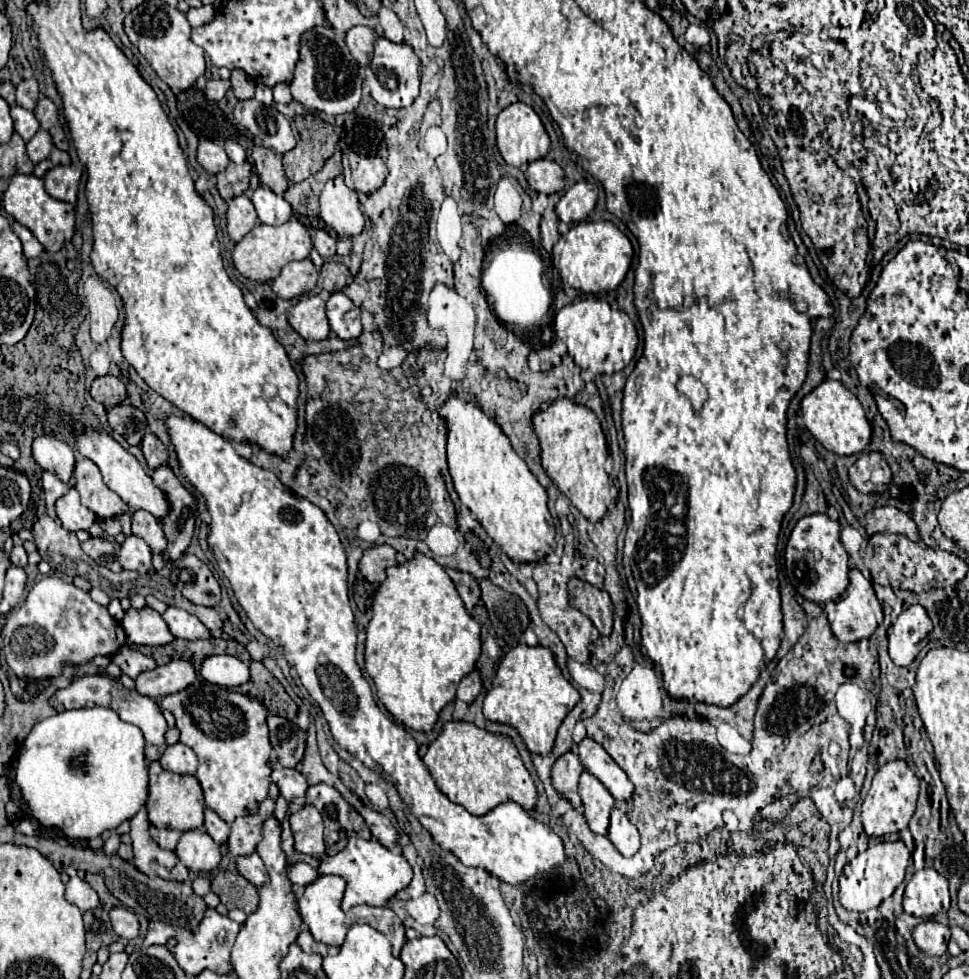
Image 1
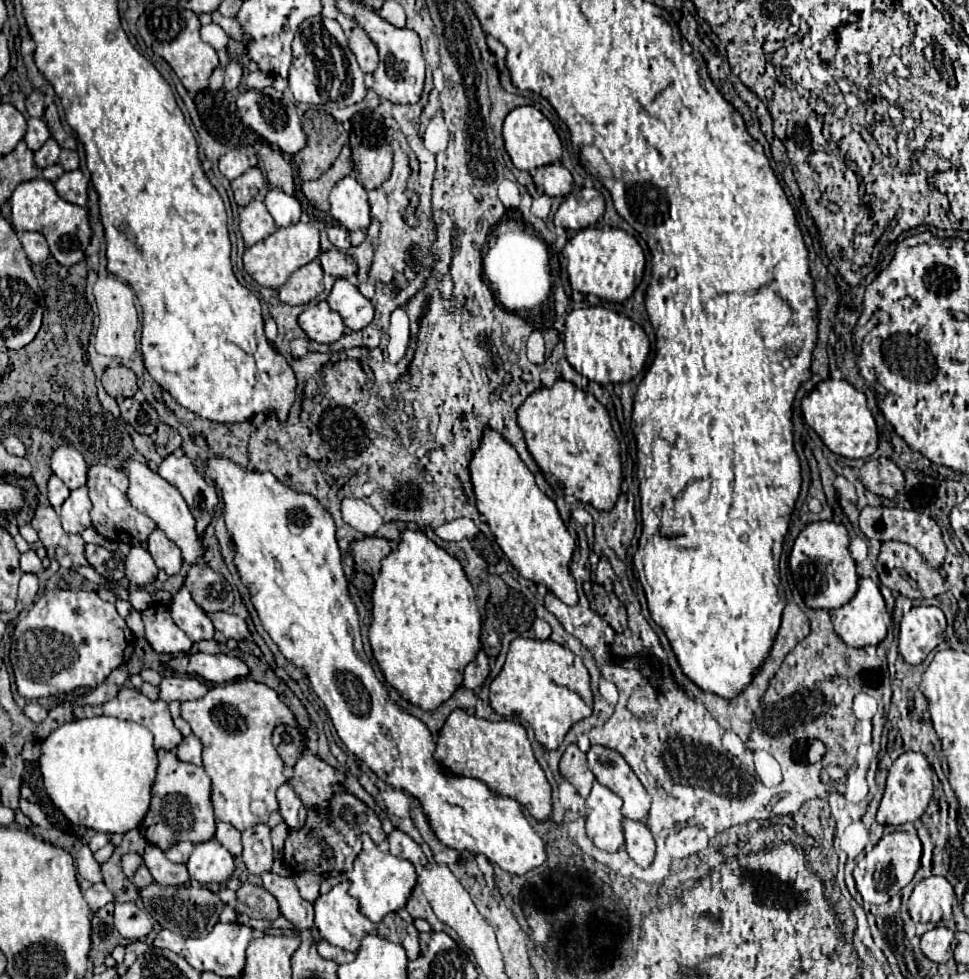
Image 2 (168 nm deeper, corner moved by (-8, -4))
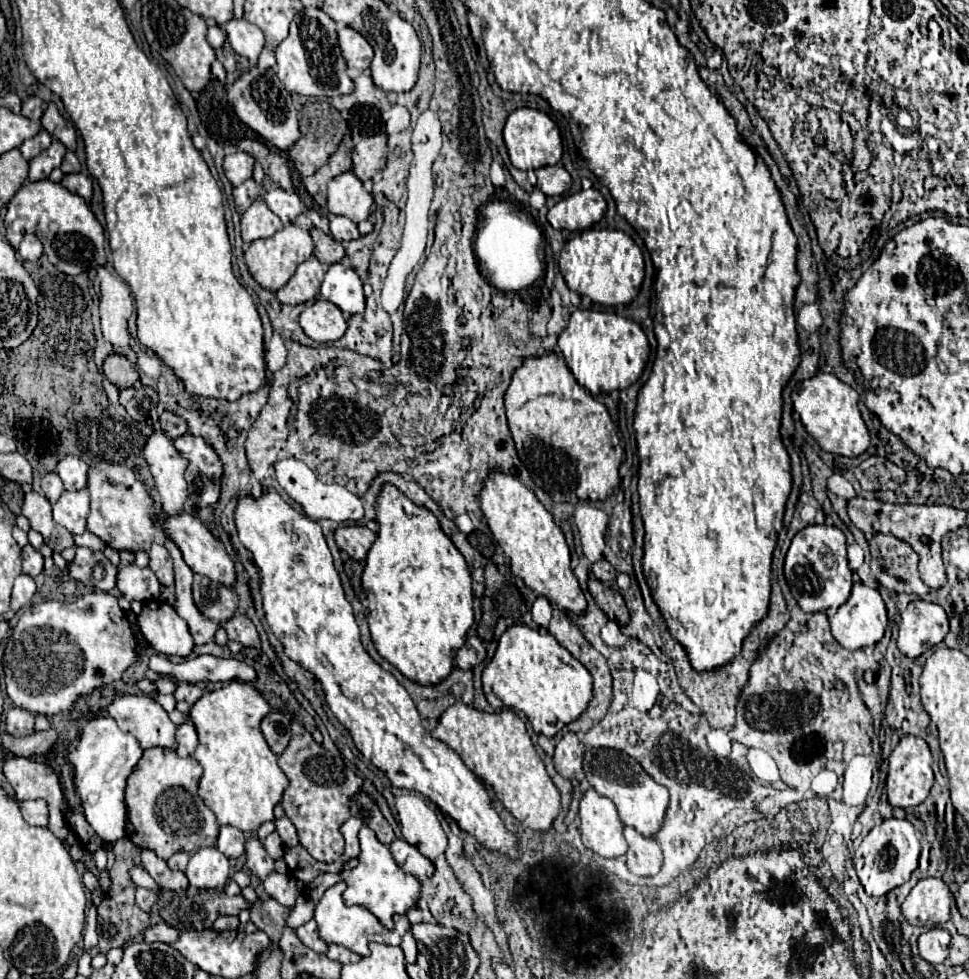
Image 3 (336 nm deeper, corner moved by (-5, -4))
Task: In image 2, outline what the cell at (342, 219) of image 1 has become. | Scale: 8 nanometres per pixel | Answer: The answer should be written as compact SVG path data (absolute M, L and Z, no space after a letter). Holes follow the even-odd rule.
M342 178L330 194L330 214L352 230L364 230L370 226L370 206L364 186L354 178Z

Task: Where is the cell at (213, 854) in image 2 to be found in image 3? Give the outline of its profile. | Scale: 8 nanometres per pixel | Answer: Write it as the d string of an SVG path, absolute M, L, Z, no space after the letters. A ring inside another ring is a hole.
M215 846L199 848L189 860L185 876L191 886L201 890L223 888L229 880L229 860Z

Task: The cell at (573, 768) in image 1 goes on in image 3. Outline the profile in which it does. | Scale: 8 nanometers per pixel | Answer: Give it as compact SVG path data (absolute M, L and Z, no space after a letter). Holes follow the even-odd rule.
M565 732L563 738L559 740L559 744L555 746L555 756L553 756L555 770L563 778L569 778L573 782L581 782L585 778L585 774L581 770L583 752L585 752L585 746L579 742L577 734Z

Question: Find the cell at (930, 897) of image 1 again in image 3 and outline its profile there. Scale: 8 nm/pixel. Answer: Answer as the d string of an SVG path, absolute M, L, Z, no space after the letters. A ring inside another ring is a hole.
M923 878L909 892L905 902L901 904L901 912L911 926L937 926L945 924L951 904L951 892L947 884L939 878Z

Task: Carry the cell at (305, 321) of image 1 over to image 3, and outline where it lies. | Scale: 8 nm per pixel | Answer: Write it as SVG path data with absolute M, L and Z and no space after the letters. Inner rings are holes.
M323 298L315 300L315 304L307 306L301 312L299 324L303 332L315 342L335 342L347 330L343 312L331 302L325 302Z

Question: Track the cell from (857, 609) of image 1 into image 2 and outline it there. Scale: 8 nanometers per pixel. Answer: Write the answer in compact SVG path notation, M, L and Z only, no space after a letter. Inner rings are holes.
M860 578L858 582L858 592L856 596L844 604L842 608L838 610L832 610L830 612L832 616L832 624L834 624L834 632L848 644L848 646L854 646L854 648L864 648L868 644L880 644L886 634L888 634L888 626L892 622L888 610L886 610L886 604L884 604L884 598L880 594L880 588L878 584L874 584L870 578Z

